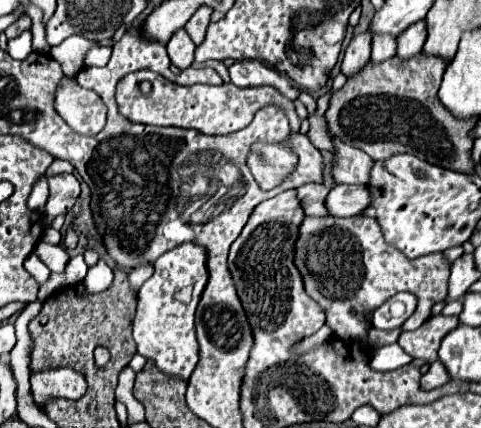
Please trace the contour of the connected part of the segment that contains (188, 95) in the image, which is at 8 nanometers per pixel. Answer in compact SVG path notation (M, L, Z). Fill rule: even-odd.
M138 70L132 74L126 74L116 88L116 102L120 112L132 120L142 124L154 124L154 126L182 126L182 128L194 128L204 134L228 134L232 130L240 130L250 124L254 114L268 106L276 104L290 116L290 128L296 132L300 130L300 118L294 112L292 100L282 96L272 86L258 86L258 88L238 88L234 84L220 84L220 86L208 86L208 84L194 84L194 86L178 86L170 80L166 80L160 74L154 74L152 70ZM140 80L152 82L150 94L140 94L136 84Z

